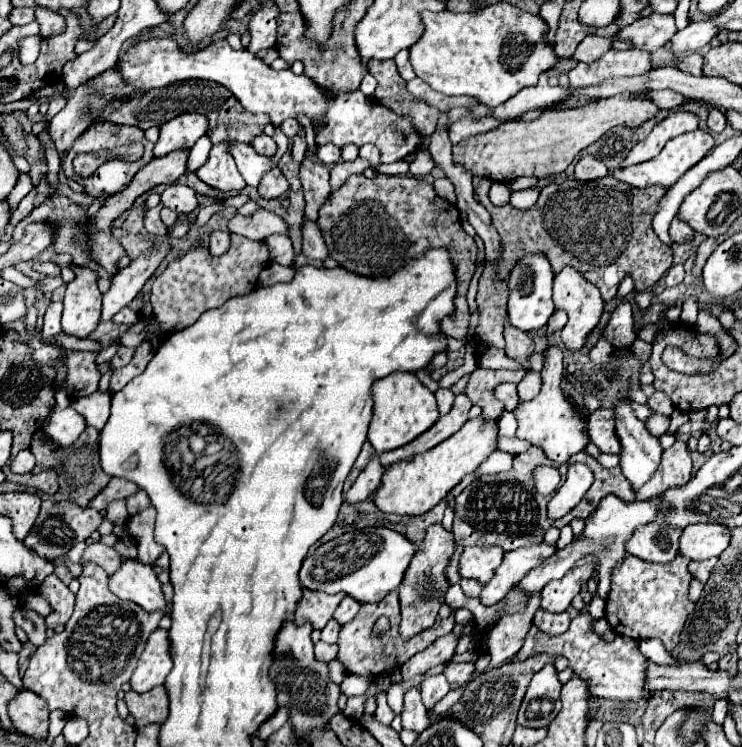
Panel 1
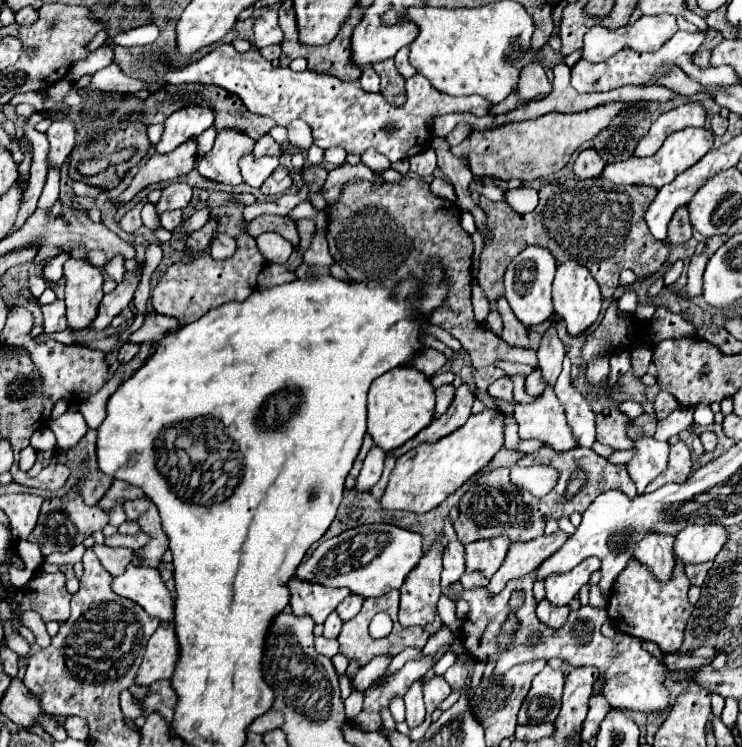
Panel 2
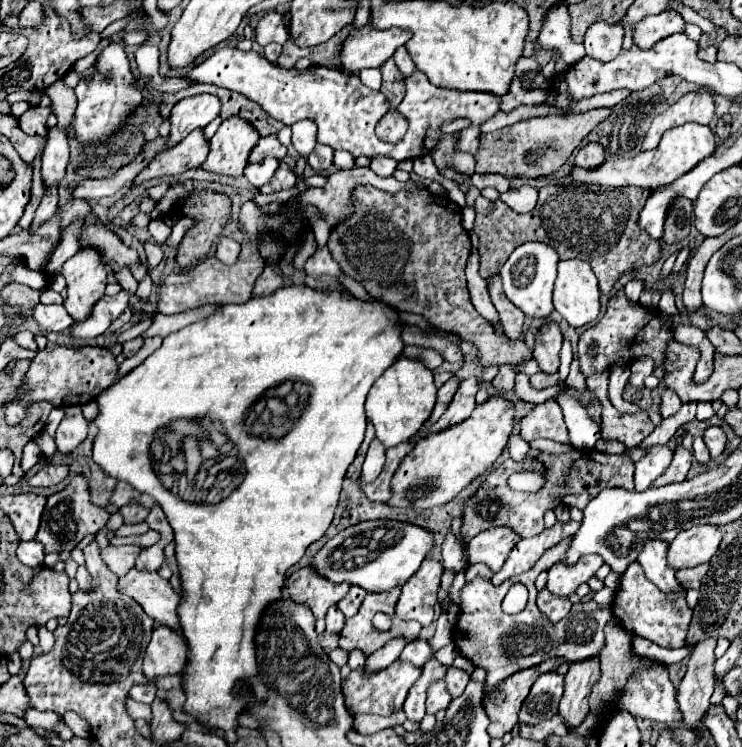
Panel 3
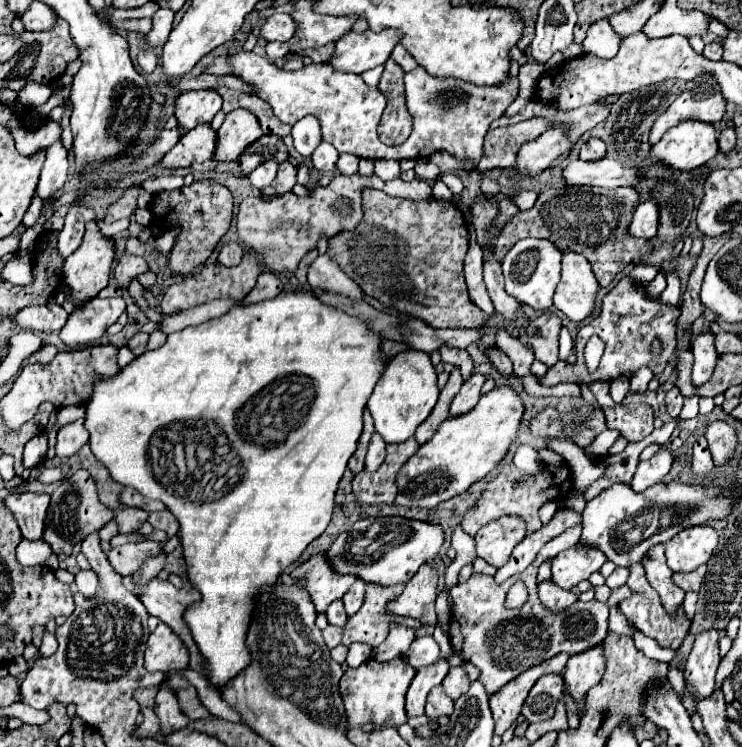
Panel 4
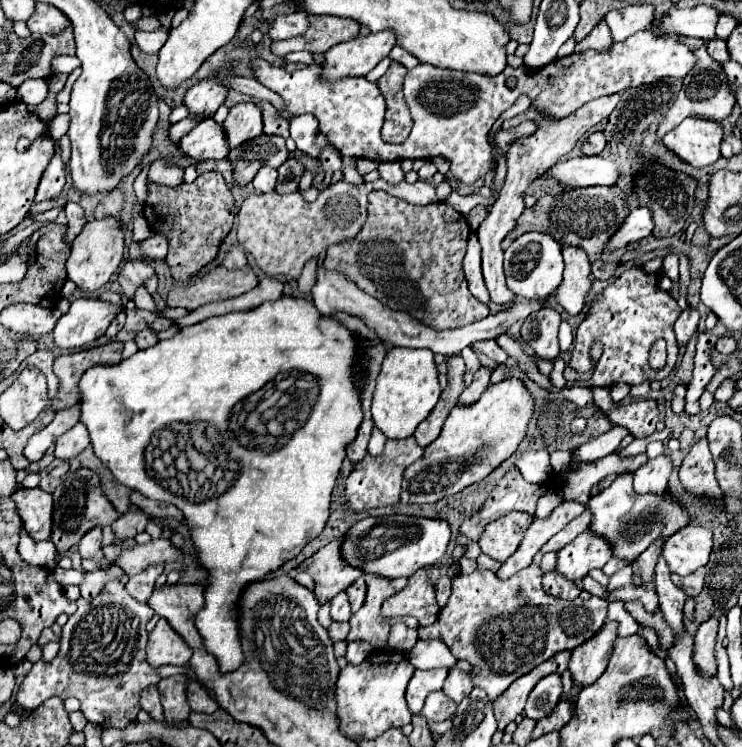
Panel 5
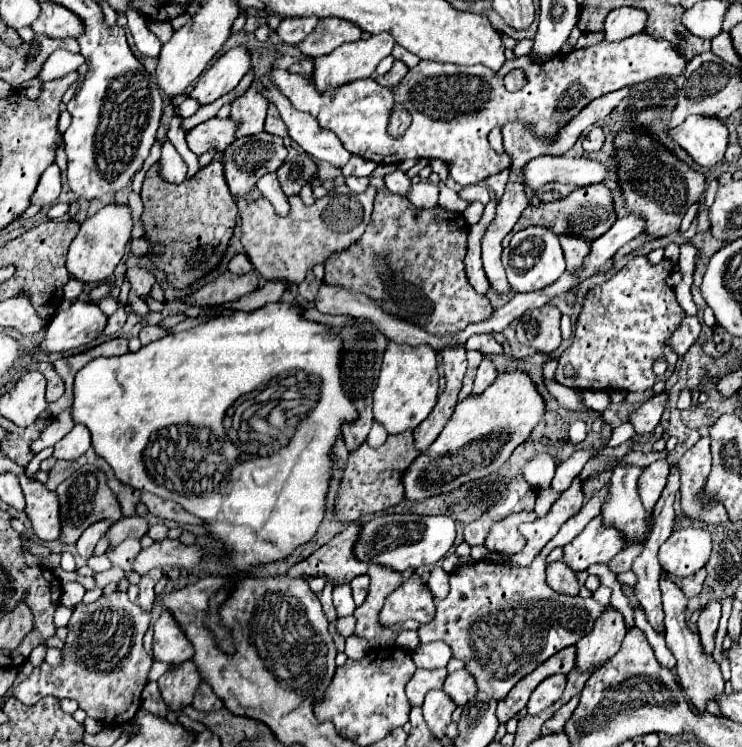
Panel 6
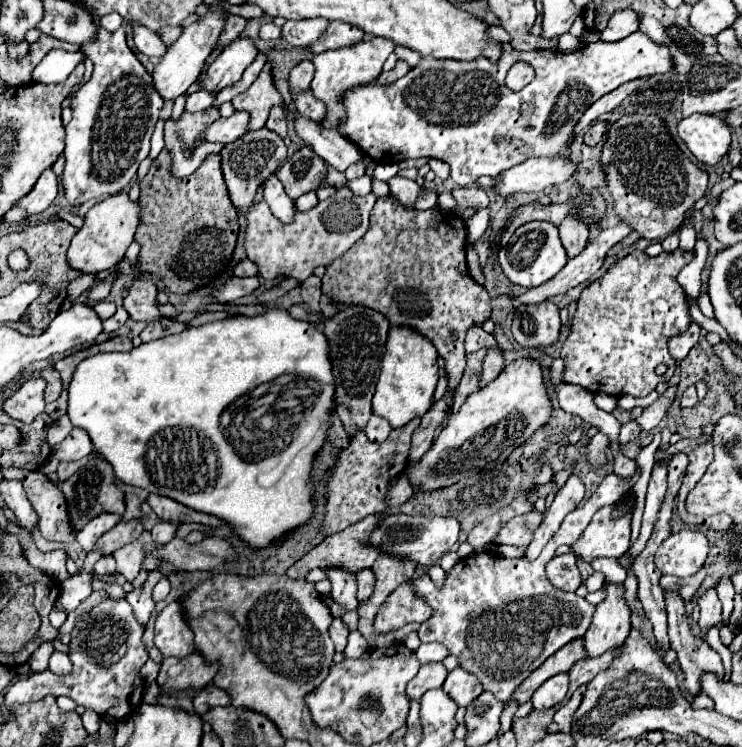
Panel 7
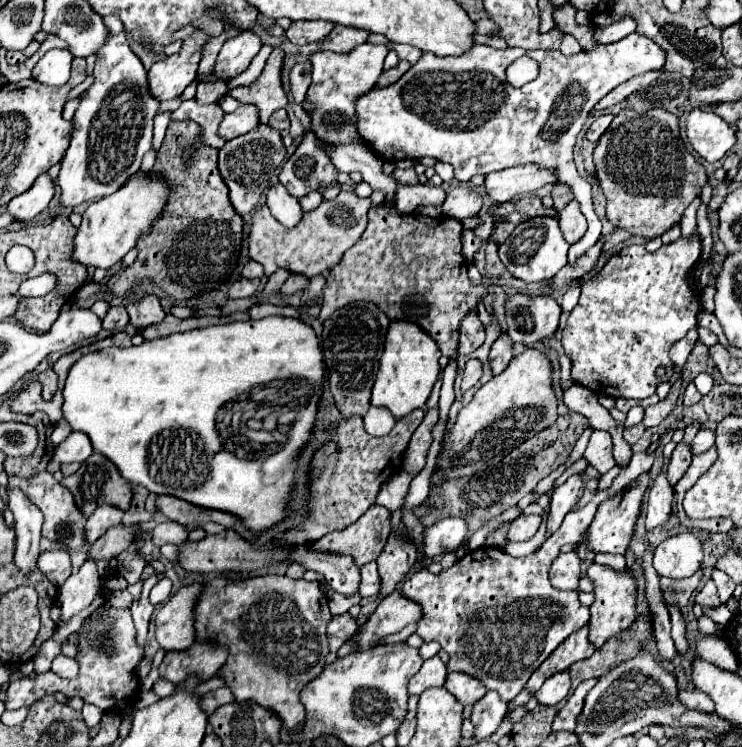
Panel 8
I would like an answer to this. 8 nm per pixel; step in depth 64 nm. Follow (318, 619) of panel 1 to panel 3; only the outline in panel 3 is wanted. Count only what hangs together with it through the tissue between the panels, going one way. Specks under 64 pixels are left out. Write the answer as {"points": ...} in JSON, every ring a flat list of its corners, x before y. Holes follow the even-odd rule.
{"points":[[306,566,288,576,286,588,290,600,308,606,316,618,324,618,328,608,340,602,348,594,350,584,328,584,328,580,320,580,320,576,312,576,312,572,308,572]]}

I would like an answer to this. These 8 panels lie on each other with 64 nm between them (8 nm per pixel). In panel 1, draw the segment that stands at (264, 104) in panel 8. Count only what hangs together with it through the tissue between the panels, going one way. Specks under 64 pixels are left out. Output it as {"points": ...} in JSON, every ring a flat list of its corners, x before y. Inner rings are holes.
{"points":[[220,142,210,150,208,162,196,172,196,176,202,182,206,182,208,186,222,190,222,192,242,190,246,186,246,182,240,176,232,156,228,156,228,148,224,148,224,144,226,142]]}

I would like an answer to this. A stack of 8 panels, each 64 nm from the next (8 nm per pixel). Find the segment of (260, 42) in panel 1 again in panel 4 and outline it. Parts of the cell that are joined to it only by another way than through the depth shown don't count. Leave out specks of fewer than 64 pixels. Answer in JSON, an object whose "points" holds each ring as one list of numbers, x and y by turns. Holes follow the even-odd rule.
{"points":[[276,12,268,16,266,22,260,26,260,38,264,38,266,42,272,42,272,40,288,42,294,30,296,30,296,24,292,24,292,16]]}

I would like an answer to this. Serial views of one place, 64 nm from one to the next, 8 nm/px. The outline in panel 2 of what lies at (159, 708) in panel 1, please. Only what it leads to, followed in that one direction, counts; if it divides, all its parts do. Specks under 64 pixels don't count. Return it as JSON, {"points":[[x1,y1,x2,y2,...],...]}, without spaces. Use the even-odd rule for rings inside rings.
{"points":[[160,680,148,688,148,694,140,700,132,696,136,704,142,708,142,716,148,718,152,712,158,712,166,722,172,722,174,718,174,706,176,706,176,694,170,686,170,680]]}

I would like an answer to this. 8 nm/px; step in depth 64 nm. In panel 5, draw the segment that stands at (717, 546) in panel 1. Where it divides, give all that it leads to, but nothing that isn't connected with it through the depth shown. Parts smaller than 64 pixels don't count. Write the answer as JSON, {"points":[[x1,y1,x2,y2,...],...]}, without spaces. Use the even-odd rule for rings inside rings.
{"points":[[684,526,662,546,670,572,688,576,708,564,712,552,712,530,704,526]]}

